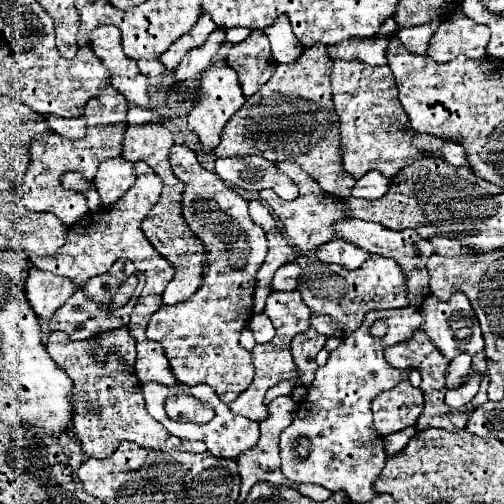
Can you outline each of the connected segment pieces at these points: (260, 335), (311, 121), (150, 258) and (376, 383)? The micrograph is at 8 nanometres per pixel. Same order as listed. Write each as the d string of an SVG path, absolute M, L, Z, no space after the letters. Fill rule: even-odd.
M258 314L250 320L250 330L254 332L254 338L258 344L264 344L264 342L270 342L274 338L274 326L270 322L270 318L266 314Z
M316 44L312 48L306 48L302 56L292 64L280 64L270 78L266 86L262 86L252 98L246 100L246 104L232 116L232 120L222 130L222 142L216 148L218 158L228 156L248 156L256 154L270 162L282 162L290 160L300 164L318 184L324 192L348 198L350 190L354 188L356 180L346 174L342 166L342 146L340 146L340 128L338 128L338 114L334 110L332 102L332 90L330 90L330 70L332 70L332 58L328 56L326 46Z
M144 162L134 164L134 174L136 174L134 186L118 202L98 208L98 214L90 214L90 218L94 218L94 222L90 222L90 226L98 226L98 230L102 230L102 238L98 238L98 242L102 242L102 254L106 254L106 262L112 262L112 256L126 258L126 260L134 262L136 270L146 276L146 286L142 290L140 302L134 306L132 316L130 316L130 334L140 344L146 338L144 332L146 332L150 316L162 306L162 292L164 292L166 284L174 278L174 270L172 270L170 262L156 252L156 248L148 242L148 238L144 236L144 232L140 228L142 220L148 216L150 208L160 198L162 182L154 174L154 170L150 170L150 166L146 166Z
M414 306L400 310L372 310L364 316L362 326L352 336L344 338L334 352L330 352L328 364L318 368L316 380L308 388L305 404L299 406L299 411L306 412L298 412L292 424L280 434L282 474L288 480L318 484L332 492L344 490L351 502L367 503L376 496L372 484L388 456L384 452L384 442L374 430L370 402L378 392L392 390L396 384L408 380L410 370L392 368L384 360L384 348L408 342L408 338L418 330L422 330L422 314ZM376 320L384 320L388 324L384 340L376 340L368 334ZM300 436L310 440L310 456L306 460L294 458L296 450L292 444Z

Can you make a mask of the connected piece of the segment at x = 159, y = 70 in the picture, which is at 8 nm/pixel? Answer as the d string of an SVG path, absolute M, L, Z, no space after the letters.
M138 60L138 68L148 78L156 78L156 76L164 74L164 70L166 70L160 60L150 60L150 62L148 60Z

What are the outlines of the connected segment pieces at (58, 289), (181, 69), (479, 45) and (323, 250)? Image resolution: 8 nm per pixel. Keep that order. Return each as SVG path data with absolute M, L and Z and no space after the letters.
M30 268L26 294L36 316L50 320L52 314L74 294L74 288L68 278Z
M216 28L214 34L210 34L210 38L206 40L204 46L194 48L194 50L190 50L190 52L184 56L184 60L180 62L180 66L178 66L178 70L176 70L176 78L178 78L180 82L188 82L188 80L192 80L194 76L198 76L200 72L204 72L204 70L212 64L214 56L218 54L218 50L220 50L220 46L222 46L224 42L226 42L226 30Z
M450 18L440 24L436 34L432 36L426 56L434 58L436 62L444 64L460 54L468 58L484 58L486 56L486 44L488 44L488 28L466 18Z
M334 240L328 242L324 246L320 246L316 250L318 260L328 262L328 264L338 264L346 270L356 270L358 266L362 266L362 262L366 262L366 258L370 258L368 252L358 250L358 246L354 246L352 242L346 240Z

